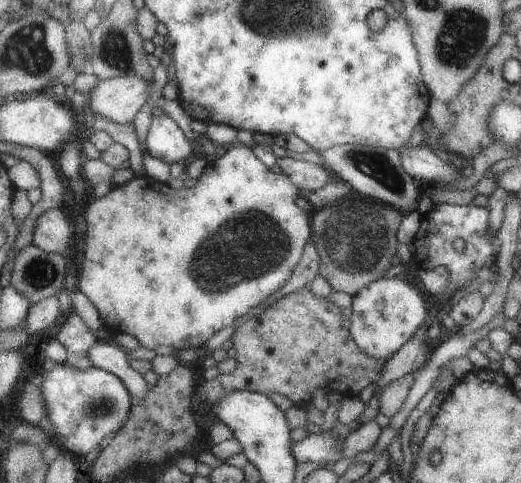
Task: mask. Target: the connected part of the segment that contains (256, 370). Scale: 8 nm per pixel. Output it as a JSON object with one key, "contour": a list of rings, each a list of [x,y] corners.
{"contour":[[[303,287],[286,294],[268,307],[257,311],[253,319],[235,329],[231,336],[235,347],[237,368],[229,374],[221,374],[211,380],[199,384],[201,402],[207,406],[215,406],[219,398],[231,394],[231,390],[249,390],[263,394],[281,394],[295,402],[306,405],[311,402],[311,394],[317,388],[330,390],[342,387],[348,392],[360,392],[368,386],[375,374],[387,364],[388,357],[375,358],[365,354],[353,340],[349,330],[342,326],[344,316],[342,309],[329,299],[317,298]]]}

